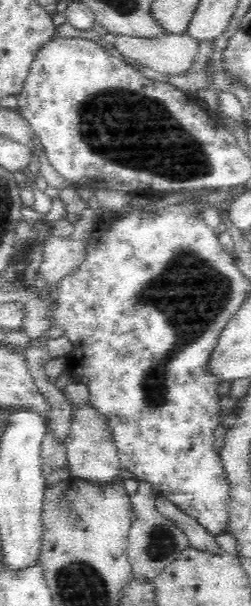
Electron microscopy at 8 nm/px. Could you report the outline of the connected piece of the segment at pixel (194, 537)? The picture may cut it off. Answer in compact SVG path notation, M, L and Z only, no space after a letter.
M158 494L155 500L157 509L165 514L174 525L185 531L189 538L189 546L208 554L222 554L223 548L218 545L216 535L208 532L196 519L188 516L186 512L180 510L172 501L165 496Z

